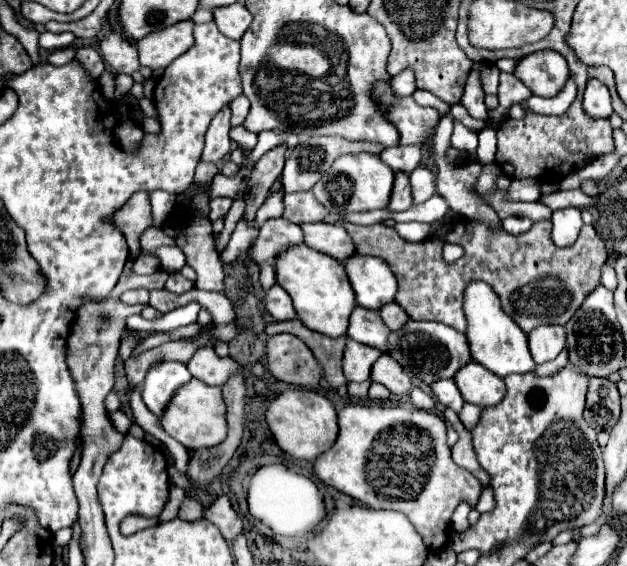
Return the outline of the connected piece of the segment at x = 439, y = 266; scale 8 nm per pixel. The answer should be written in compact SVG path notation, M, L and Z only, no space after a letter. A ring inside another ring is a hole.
M454 218L444 238L426 238L422 242L406 242L394 228L384 224L356 226L344 224L360 254L376 256L388 262L400 280L400 296L396 302L412 316L412 320L442 322L460 332L467 329L462 305L464 290L472 280L482 280L498 294L502 310L528 334L542 324L566 324L584 296L600 282L600 268L610 254L592 226L584 226L578 240L570 248L554 248L550 240L550 220L536 222L528 232L512 236L500 224L496 230L484 222ZM444 242L456 242L464 248L464 256L452 264L442 260Z

